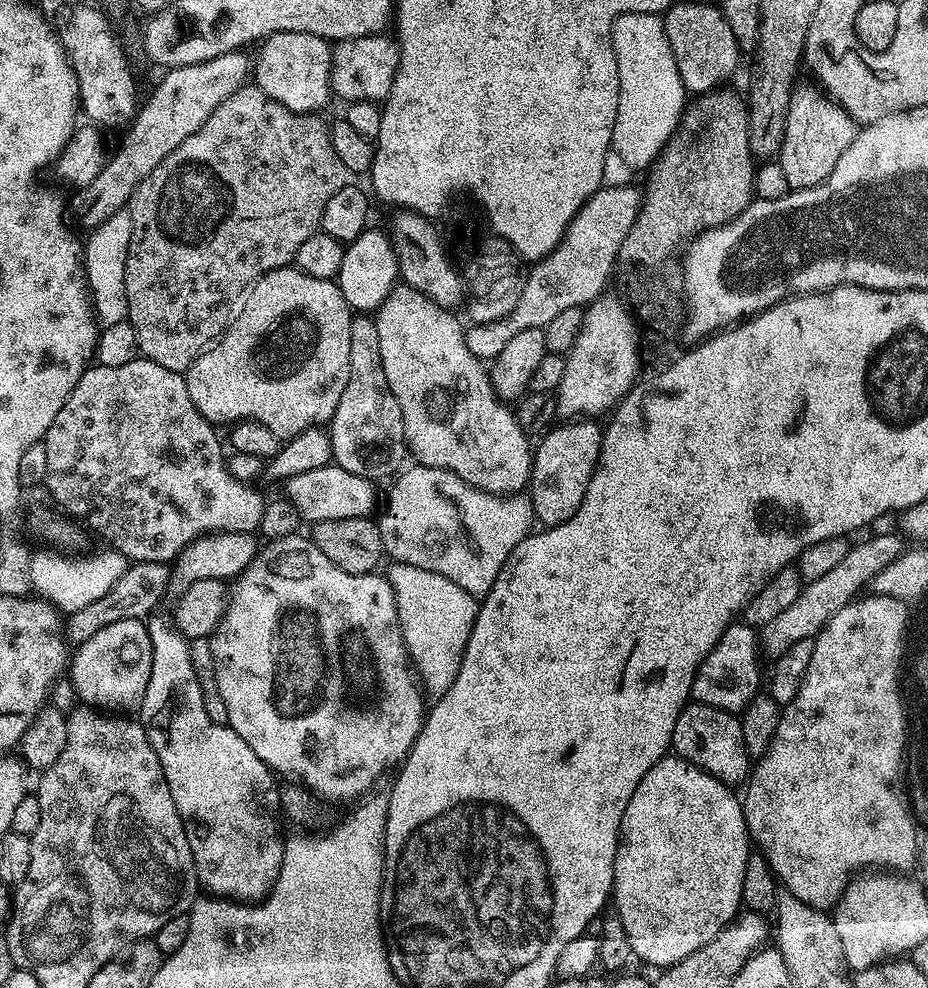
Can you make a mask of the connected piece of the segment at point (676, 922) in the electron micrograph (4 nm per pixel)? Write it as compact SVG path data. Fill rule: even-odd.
M669 754L662 757L658 763L638 782L638 790L634 790L630 802L626 802L626 814L622 814L620 823L620 844L616 847L616 861L614 862L614 878L612 880L611 903L616 903L614 914L622 922L626 929L626 938L630 938L633 957L638 961L645 960L653 964L656 970L669 968L671 964L682 962L694 950L706 946L712 939L724 929L727 924L736 919L742 908L742 878L746 878L746 862L750 855L750 837L748 827L744 821L744 805L741 797L736 796L729 785L724 784L718 778L706 774L698 766L686 762L681 756Z

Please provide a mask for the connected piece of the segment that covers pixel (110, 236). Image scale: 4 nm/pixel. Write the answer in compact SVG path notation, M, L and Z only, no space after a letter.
M116 211L97 228L91 229L83 241L84 276L88 280L88 295L92 298L92 311L101 325L117 324L126 319L126 254L130 248L130 214Z

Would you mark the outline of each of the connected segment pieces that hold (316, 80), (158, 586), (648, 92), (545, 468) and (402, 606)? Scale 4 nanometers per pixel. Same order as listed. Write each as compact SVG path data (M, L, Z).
M275 32L259 41L256 50L256 60L254 56L254 83L267 96L274 98L274 102L282 102L282 106L286 106L286 110L291 112L316 114L321 111L319 108L327 100L330 100L331 49L329 41L305 32Z
M133 563L122 574L122 578L118 578L114 587L106 594L102 594L102 598L90 602L90 606L86 606L82 610L67 613L62 624L65 641L69 645L78 646L82 642L94 638L94 634L98 634L98 630L102 630L102 626L110 626L113 622L122 622L123 620L144 620L152 616L159 609L156 607L159 606L160 599L165 599L169 571L168 564Z
M624 12L612 23L614 58L618 62L618 114L614 118L611 151L628 168L647 170L659 156L668 139L676 133L686 107L684 83L678 74L670 42L666 42L663 19L655 12Z
M577 418L561 423L561 428L548 433L545 431L539 437L540 445L537 443L532 453L530 495L536 519L544 528L570 522L578 506L582 506L582 498L586 498L586 486L590 486L604 437L601 425L596 424L599 423L592 418Z
M409 564L387 565L386 579L392 588L398 610L398 622L402 630L409 661L422 685L423 691L439 698L454 686L458 670L462 666L464 651L476 621L477 597L466 594L462 586L454 586L450 578L434 574L434 570L422 570Z

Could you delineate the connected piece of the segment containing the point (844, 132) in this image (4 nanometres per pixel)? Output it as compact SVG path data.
M815 83L793 88L790 106L786 114L784 141L778 153L778 162L786 170L789 189L813 188L818 186L834 170L838 158L850 142L854 142L858 125L841 104L837 104L823 87Z

